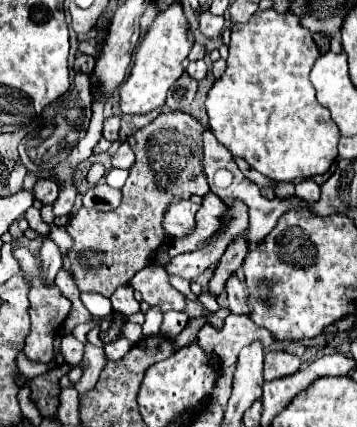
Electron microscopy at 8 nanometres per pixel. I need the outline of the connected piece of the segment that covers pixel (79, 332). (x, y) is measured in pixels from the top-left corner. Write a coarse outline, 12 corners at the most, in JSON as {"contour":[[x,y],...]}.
{"contour":[[100,318],[78,324],[72,330],[72,335],[80,342],[86,342],[88,334],[94,326],[98,326]]}

